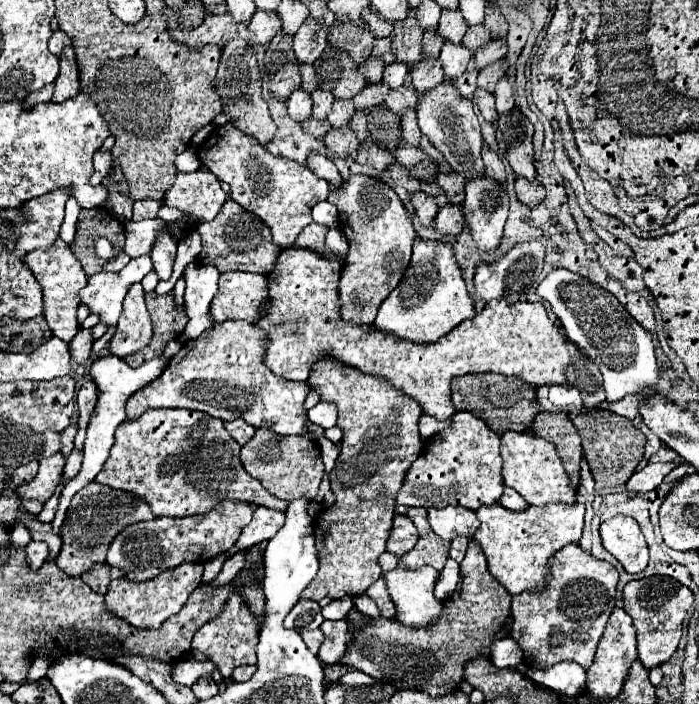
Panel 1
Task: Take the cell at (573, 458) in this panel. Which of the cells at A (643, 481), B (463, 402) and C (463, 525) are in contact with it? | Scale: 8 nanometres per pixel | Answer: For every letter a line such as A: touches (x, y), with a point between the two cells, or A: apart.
A: apart
B: touches (533, 420)
C: apart

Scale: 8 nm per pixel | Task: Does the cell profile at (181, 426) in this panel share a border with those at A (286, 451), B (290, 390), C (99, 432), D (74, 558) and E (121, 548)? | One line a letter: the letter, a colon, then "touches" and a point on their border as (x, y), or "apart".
A: touches (258, 479)
B: touches (177, 407)
C: touches (110, 449)
D: touches (128, 492)
E: touches (209, 510)

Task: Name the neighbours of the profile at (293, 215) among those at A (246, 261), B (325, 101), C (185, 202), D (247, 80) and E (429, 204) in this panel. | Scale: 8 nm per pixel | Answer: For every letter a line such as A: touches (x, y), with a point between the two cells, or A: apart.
A: touches (260, 218)
B: apart
C: touches (215, 175)
D: touches (247, 133)
E: apart

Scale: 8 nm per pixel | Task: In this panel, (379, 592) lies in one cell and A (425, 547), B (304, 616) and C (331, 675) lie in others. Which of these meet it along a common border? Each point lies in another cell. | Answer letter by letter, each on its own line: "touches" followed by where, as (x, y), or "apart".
A: apart
B: apart
C: apart

